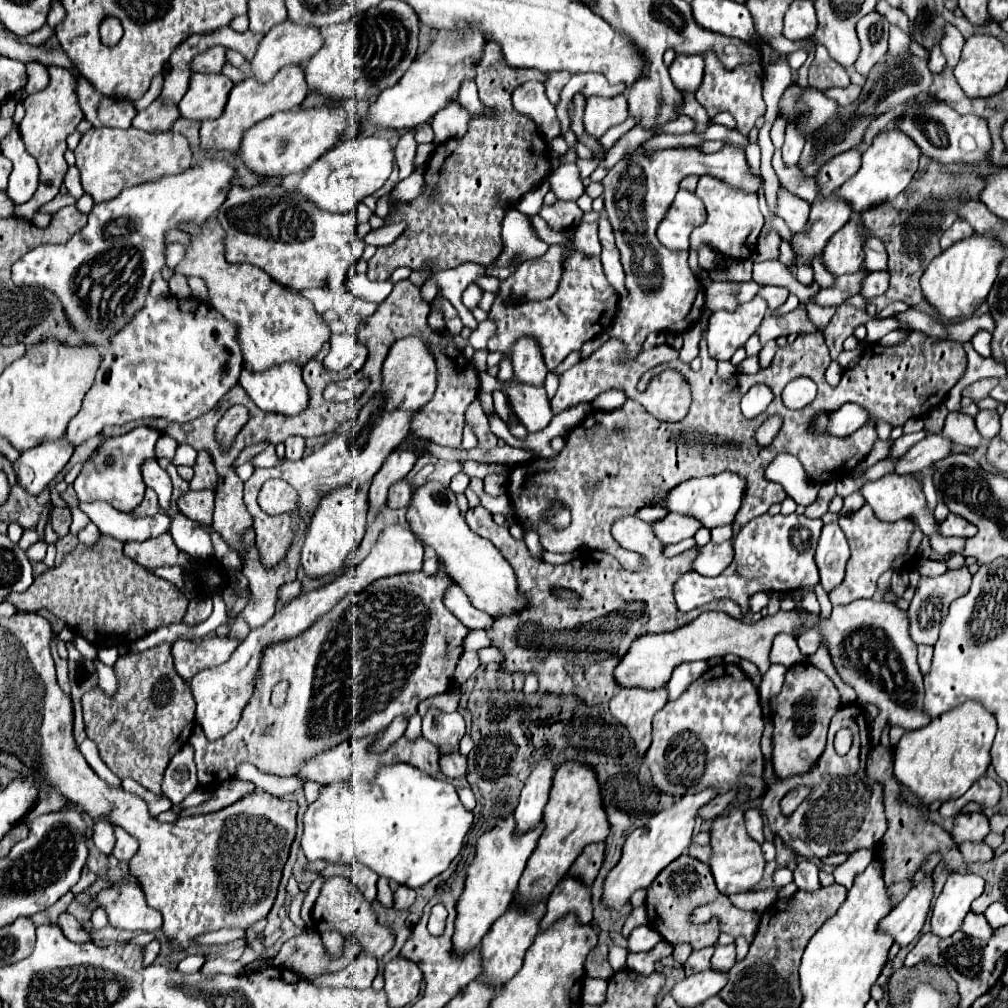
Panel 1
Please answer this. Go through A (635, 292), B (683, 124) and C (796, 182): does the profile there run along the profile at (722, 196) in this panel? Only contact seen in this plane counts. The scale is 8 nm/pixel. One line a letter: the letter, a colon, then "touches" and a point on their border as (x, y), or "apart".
A: touches (729, 184)
B: apart
C: apart

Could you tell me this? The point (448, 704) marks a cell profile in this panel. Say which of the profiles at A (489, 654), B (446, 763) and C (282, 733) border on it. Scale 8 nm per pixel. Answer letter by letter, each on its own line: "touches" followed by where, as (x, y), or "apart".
A: apart
B: apart
C: touches (429, 697)

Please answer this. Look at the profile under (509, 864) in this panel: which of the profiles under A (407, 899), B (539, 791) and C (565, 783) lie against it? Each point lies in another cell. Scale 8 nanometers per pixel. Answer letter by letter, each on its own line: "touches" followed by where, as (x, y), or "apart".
A: apart
B: touches (515, 827)
C: touches (528, 860)

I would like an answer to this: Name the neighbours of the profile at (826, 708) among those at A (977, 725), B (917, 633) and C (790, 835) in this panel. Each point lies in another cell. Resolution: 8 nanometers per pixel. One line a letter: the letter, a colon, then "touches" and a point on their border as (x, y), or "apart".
A: apart
B: apart
C: touches (802, 772)

